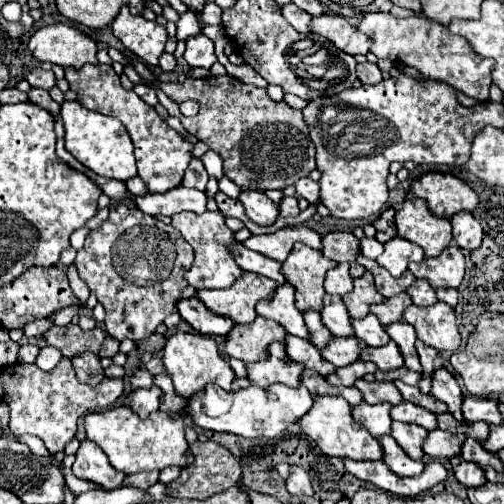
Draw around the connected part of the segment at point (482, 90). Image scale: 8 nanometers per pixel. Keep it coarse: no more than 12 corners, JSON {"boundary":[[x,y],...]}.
{"boundary":[[365,13],[379,59],[489,99],[493,59],[421,17]]}

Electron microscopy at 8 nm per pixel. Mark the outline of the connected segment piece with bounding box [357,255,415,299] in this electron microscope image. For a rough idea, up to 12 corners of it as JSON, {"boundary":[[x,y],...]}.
{"boundary":[[357,257],[357,263],[373,273],[377,291],[387,299],[407,291],[413,273],[389,275],[373,259]]}

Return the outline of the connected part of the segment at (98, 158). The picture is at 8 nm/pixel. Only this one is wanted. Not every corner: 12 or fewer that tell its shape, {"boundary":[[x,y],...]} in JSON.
{"boundary":[[61,105],[65,149],[97,175],[137,175],[121,121]]}

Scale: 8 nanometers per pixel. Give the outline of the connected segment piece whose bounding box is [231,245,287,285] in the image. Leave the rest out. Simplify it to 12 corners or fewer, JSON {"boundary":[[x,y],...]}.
{"boundary":[[247,247],[231,249],[239,269],[283,285],[281,263]]}

